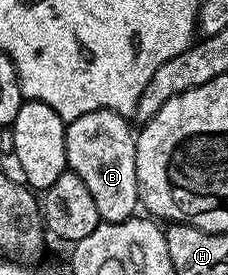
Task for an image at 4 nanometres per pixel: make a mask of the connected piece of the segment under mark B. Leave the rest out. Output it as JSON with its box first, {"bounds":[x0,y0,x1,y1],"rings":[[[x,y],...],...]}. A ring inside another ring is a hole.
{"bounds":[65,109,139,223],"rings":[[[95,109],[85,111],[79,117],[68,120],[65,129],[68,170],[74,171],[79,177],[79,181],[83,181],[83,185],[87,185],[87,190],[95,201],[95,209],[99,209],[99,217],[103,223],[121,223],[124,219],[134,218],[139,211],[137,170],[135,169],[137,137],[134,128],[129,128],[129,123],[125,119],[128,118],[122,112]]]}

